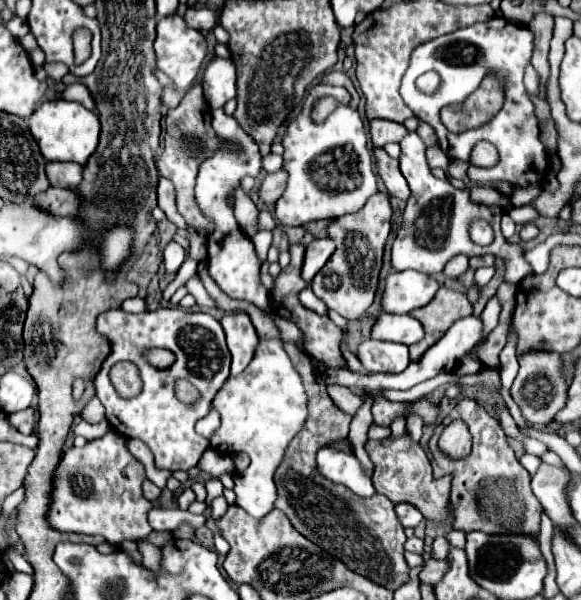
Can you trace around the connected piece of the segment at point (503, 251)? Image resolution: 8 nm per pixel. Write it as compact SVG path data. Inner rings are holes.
M408 133L400 141L400 147L402 147L400 171L406 177L412 195L406 201L402 227L392 243L390 263L392 263L394 271L414 269L414 271L420 271L426 275L436 275L456 255L468 255L468 257L494 255L494 257L500 257L506 261L506 281L512 285L520 283L526 275L534 273L530 263L524 259L524 247L520 243L506 241L504 235L500 233L502 209L474 205L474 203L470 203L468 189L460 191L460 189L452 187L448 181L436 179L426 163L426 145L422 143L422 139L416 133ZM474 219L484 219L494 227L494 241L490 245L482 247L470 239L468 229Z

